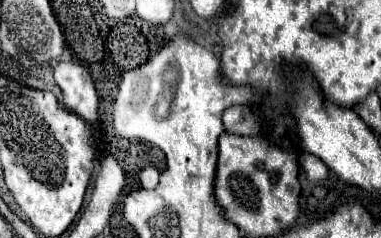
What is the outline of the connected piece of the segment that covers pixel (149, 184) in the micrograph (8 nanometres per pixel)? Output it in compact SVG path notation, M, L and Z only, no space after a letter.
M147 166L139 175L140 184L146 189L153 189L159 183L159 170L154 166Z

